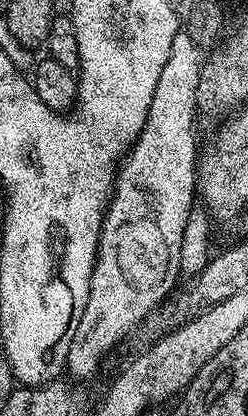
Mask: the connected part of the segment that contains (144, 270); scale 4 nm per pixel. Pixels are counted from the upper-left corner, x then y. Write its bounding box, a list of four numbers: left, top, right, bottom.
[66,30,205,376]

